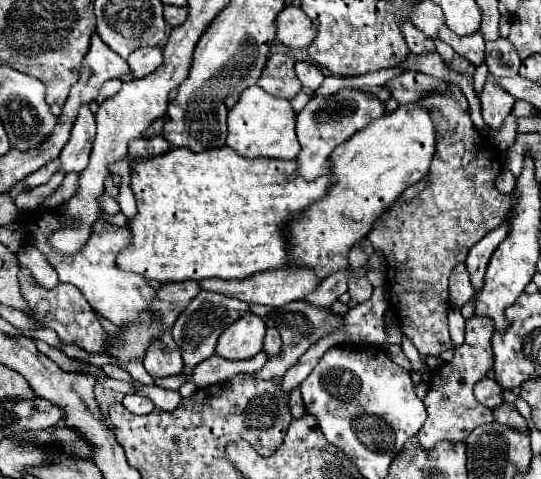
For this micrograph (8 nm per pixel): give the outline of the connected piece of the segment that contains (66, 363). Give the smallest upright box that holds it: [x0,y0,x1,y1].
[33,339,107,377]

